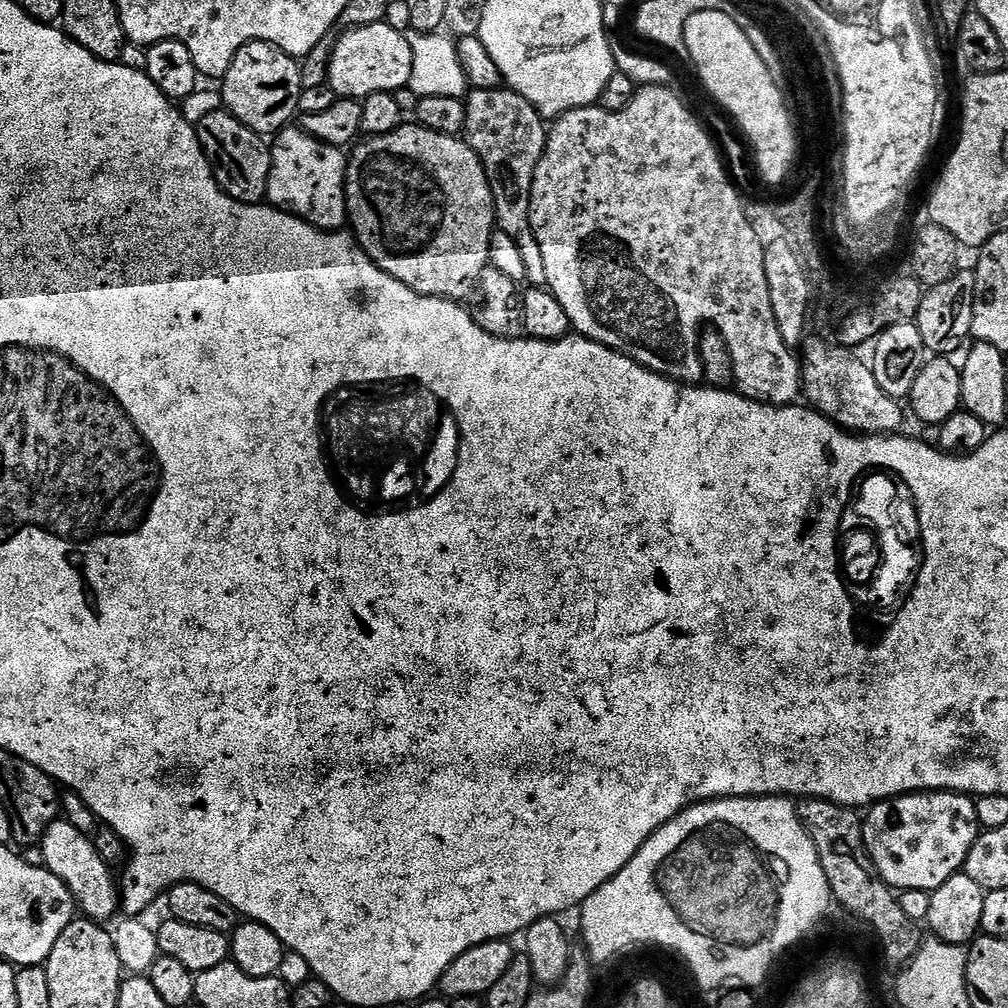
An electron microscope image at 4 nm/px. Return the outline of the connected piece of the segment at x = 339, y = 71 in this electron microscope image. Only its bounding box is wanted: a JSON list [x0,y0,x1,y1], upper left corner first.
[326,22,412,101]

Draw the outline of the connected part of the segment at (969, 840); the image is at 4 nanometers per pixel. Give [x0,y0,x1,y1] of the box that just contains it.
[862,792,982,892]

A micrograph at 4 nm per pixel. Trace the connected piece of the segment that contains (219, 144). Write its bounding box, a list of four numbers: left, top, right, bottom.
[194,110,272,204]

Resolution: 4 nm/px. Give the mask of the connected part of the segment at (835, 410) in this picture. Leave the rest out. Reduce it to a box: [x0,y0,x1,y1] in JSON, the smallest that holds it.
[802,339,904,436]

